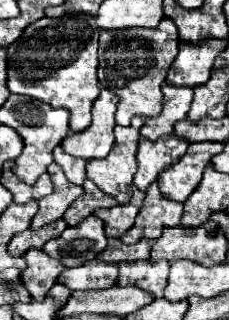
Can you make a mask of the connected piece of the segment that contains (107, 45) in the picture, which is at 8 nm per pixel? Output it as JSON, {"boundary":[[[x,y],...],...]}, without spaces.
{"boundary":[[[163,19],[155,29],[123,29],[101,31],[99,37],[99,83],[105,89],[115,91],[119,97],[115,121],[127,125],[133,117],[151,119],[161,111],[161,85],[167,69],[171,67],[179,49],[177,27],[171,19]]]}

